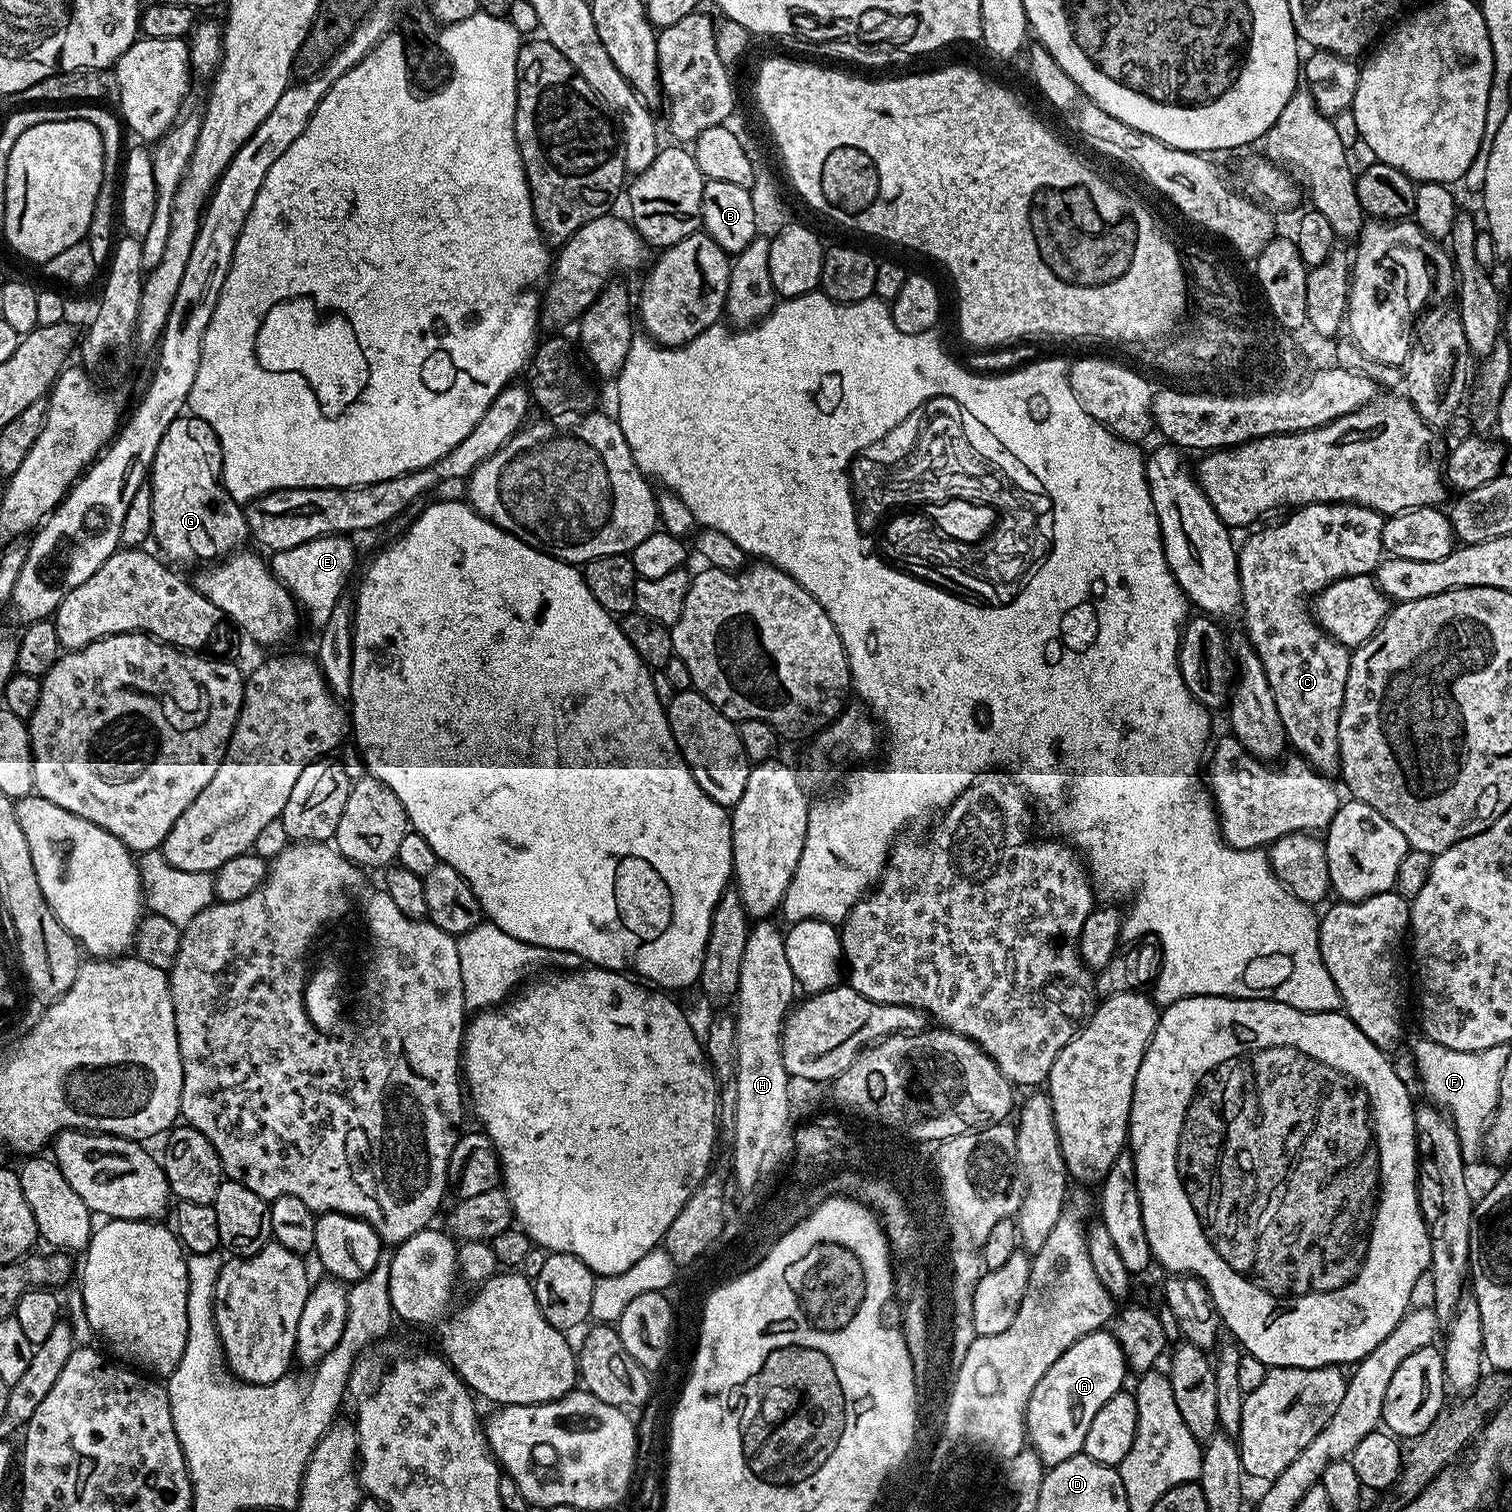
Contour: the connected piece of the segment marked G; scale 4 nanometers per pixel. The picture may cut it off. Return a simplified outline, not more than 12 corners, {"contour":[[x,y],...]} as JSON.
{"contour":[[181,414],[150,469],[151,539],[173,565],[249,539],[220,440]]}

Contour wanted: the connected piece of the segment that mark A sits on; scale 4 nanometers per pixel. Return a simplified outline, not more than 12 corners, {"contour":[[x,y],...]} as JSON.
{"contour":[[1111,1331],[1042,1374],[1024,1419],[1051,1466],[1083,1453],[1094,1414],[1125,1387]]}

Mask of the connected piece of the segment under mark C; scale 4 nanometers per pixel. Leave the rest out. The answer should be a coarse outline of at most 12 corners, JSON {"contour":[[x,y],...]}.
{"contour":[[1305,504],[1239,545],[1246,639],[1289,745],[1340,770],[1352,658],[1310,601],[1375,573],[1386,520]]}

